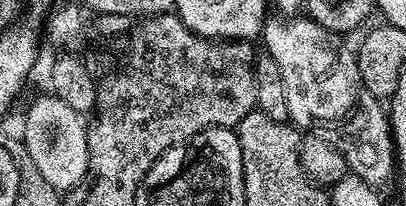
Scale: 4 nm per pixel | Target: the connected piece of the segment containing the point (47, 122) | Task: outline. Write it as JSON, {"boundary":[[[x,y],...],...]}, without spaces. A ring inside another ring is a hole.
{"boundary":[[[46,94],[41,96],[25,112],[25,137],[23,143],[27,154],[31,154],[31,162],[35,162],[35,170],[51,182],[58,190],[68,190],[77,185],[87,174],[89,165],[89,147],[87,146],[87,124],[82,113],[71,110],[67,102],[57,96]]]}

